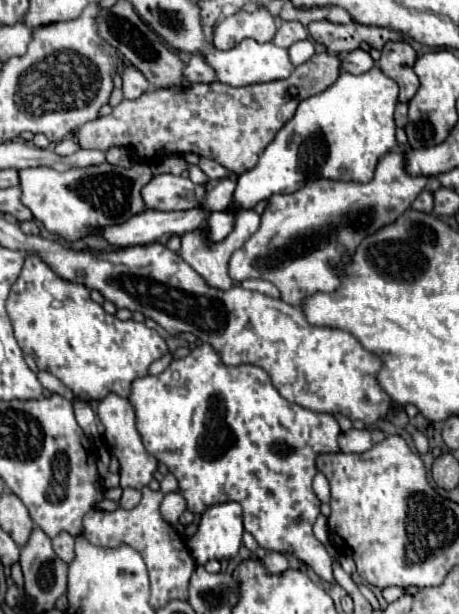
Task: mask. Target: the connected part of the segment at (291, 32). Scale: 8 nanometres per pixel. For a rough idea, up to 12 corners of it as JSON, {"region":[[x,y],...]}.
{"region":[[283,22],[273,44],[289,48],[307,40],[307,28],[299,22]]}

